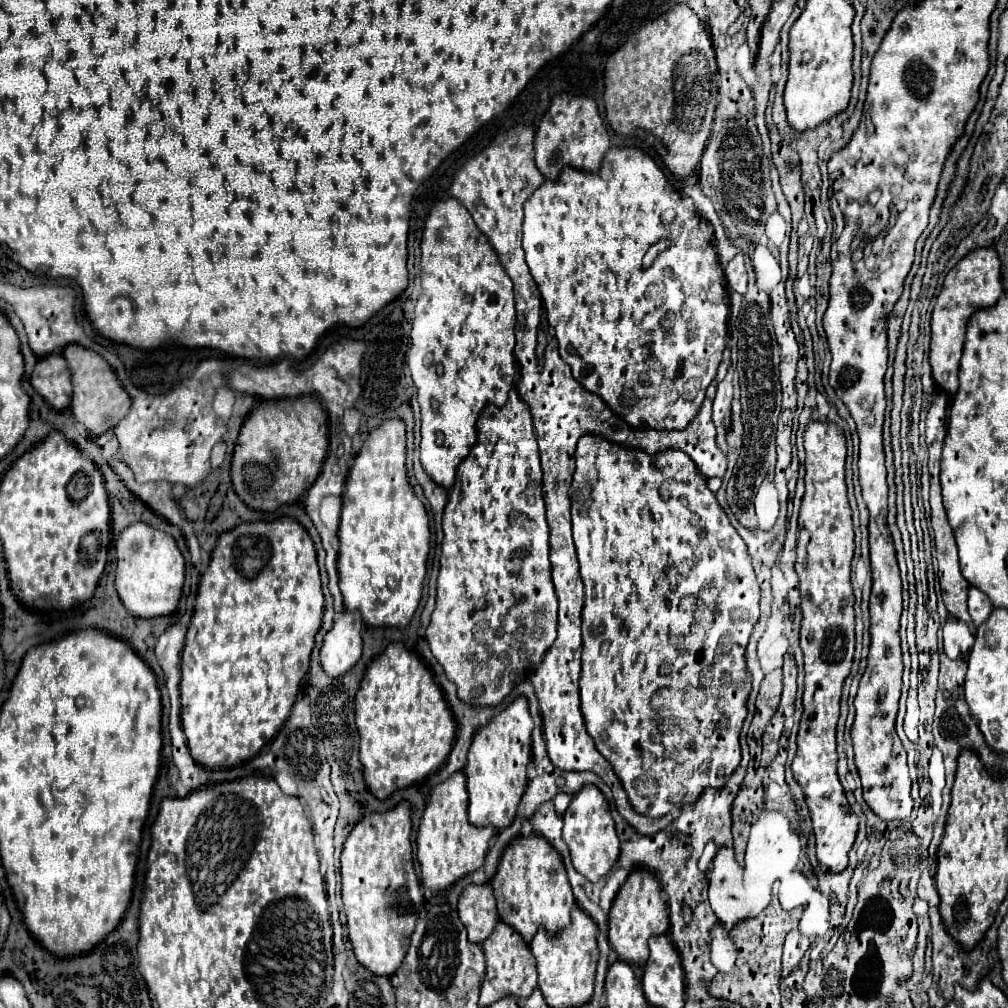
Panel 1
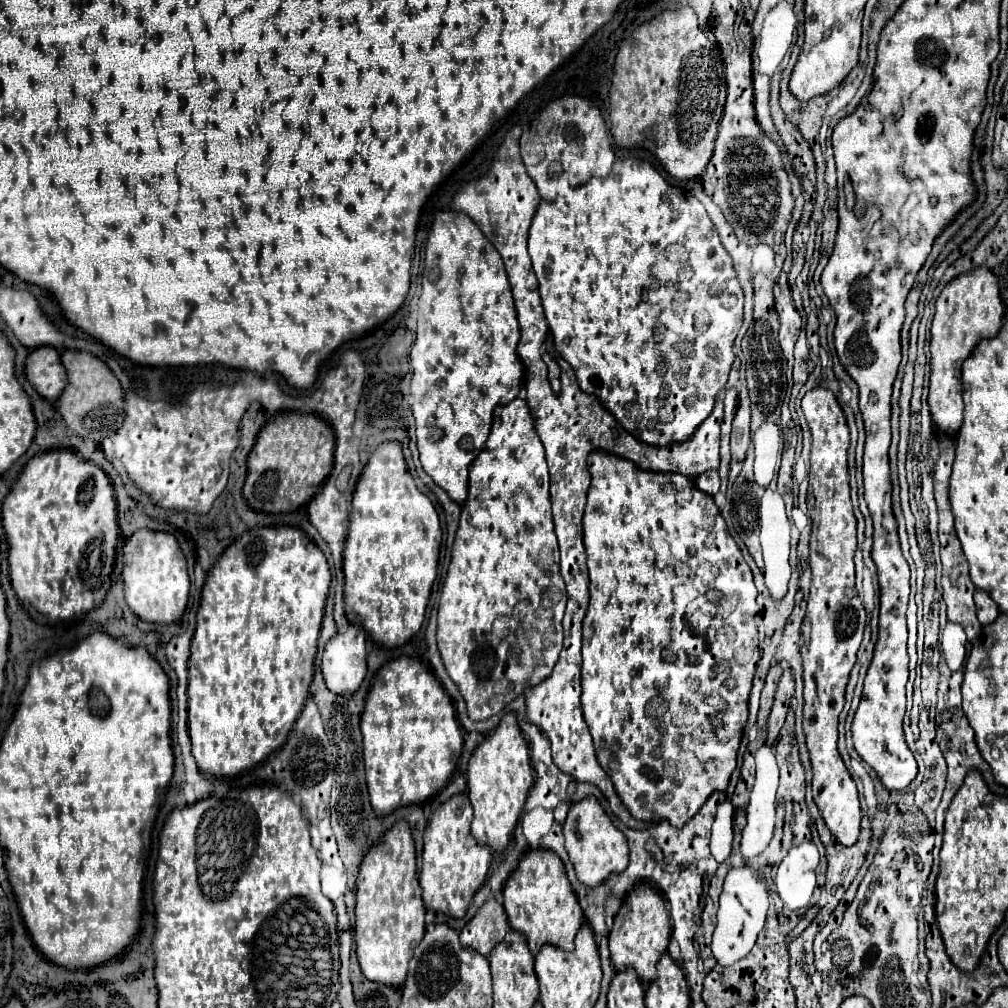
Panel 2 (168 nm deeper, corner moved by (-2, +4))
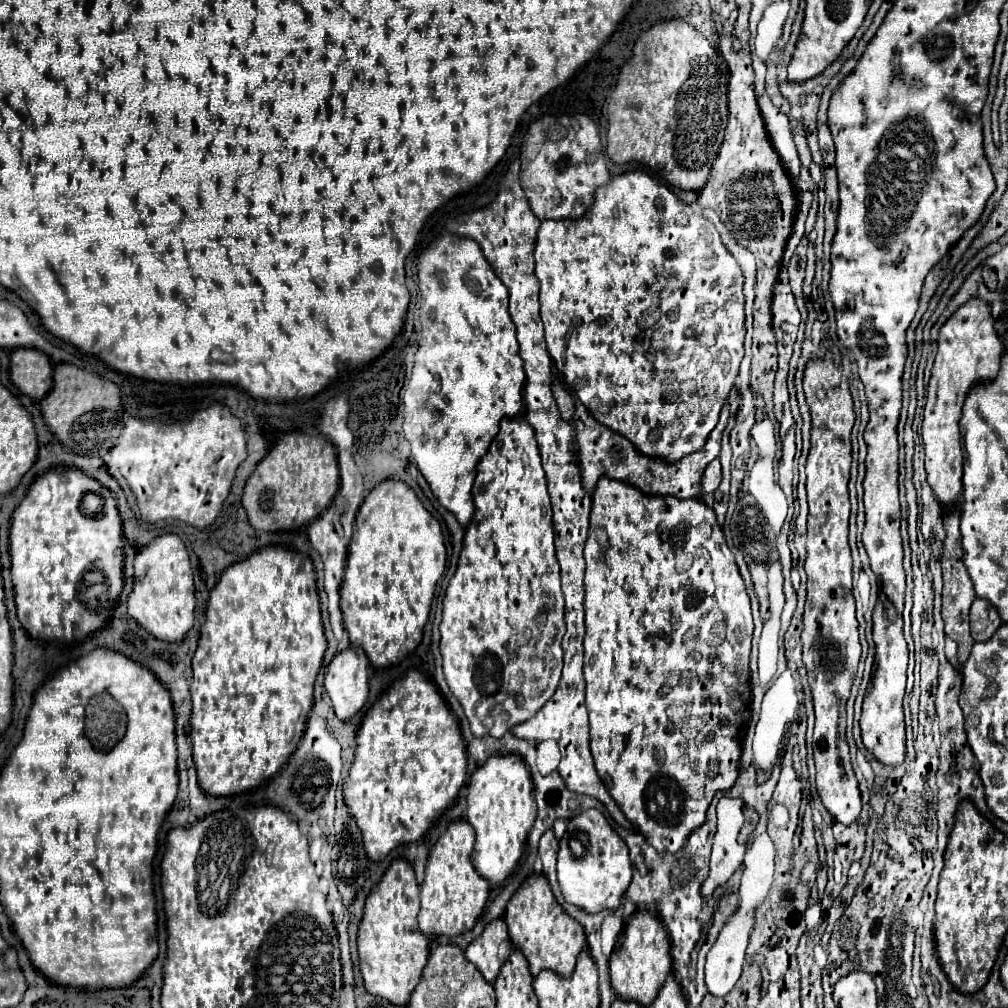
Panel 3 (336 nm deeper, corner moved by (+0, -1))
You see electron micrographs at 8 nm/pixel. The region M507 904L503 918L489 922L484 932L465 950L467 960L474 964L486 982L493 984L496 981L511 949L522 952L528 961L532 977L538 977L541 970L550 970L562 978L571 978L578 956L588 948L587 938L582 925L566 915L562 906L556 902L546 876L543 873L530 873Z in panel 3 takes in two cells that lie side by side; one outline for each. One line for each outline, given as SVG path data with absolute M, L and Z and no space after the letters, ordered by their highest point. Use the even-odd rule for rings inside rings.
M530 873L526 882L507 903L503 915L513 949L520 950L528 961L532 977L538 977L541 970L556 972L562 978L571 978L577 959L588 948L582 925L566 915L556 902L551 886L542 874Z
M503 918L493 919L485 927L484 932L467 946L465 955L486 982L493 984L509 958L513 944Z

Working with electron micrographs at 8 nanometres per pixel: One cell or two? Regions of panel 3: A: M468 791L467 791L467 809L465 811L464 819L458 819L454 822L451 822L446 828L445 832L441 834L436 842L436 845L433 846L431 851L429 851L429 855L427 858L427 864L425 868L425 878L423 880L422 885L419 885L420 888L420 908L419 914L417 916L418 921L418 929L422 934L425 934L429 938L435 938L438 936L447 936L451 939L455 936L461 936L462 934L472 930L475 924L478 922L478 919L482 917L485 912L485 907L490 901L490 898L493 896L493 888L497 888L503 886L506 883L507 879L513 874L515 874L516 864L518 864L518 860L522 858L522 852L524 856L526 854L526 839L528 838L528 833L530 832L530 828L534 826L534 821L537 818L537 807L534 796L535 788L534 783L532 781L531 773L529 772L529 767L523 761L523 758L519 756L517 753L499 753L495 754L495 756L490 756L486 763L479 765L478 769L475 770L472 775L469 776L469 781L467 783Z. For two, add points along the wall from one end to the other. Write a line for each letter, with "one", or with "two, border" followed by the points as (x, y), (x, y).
A: two, border (464, 818), (473, 830), (474, 835), (473, 847), (469, 856), (471, 865), (492, 888)

